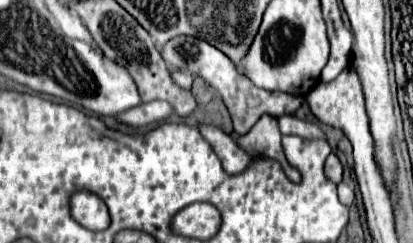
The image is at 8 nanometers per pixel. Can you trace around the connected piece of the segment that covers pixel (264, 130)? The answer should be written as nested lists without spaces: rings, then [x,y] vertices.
[[[264,114],[258,122],[256,122],[256,144],[252,144],[252,156],[260,156],[260,158],[272,158],[276,162],[280,162],[284,174],[292,180],[292,182],[300,182],[302,176],[296,168],[292,168],[284,156],[282,144],[280,144],[280,130],[278,130],[278,120],[270,114]]]

